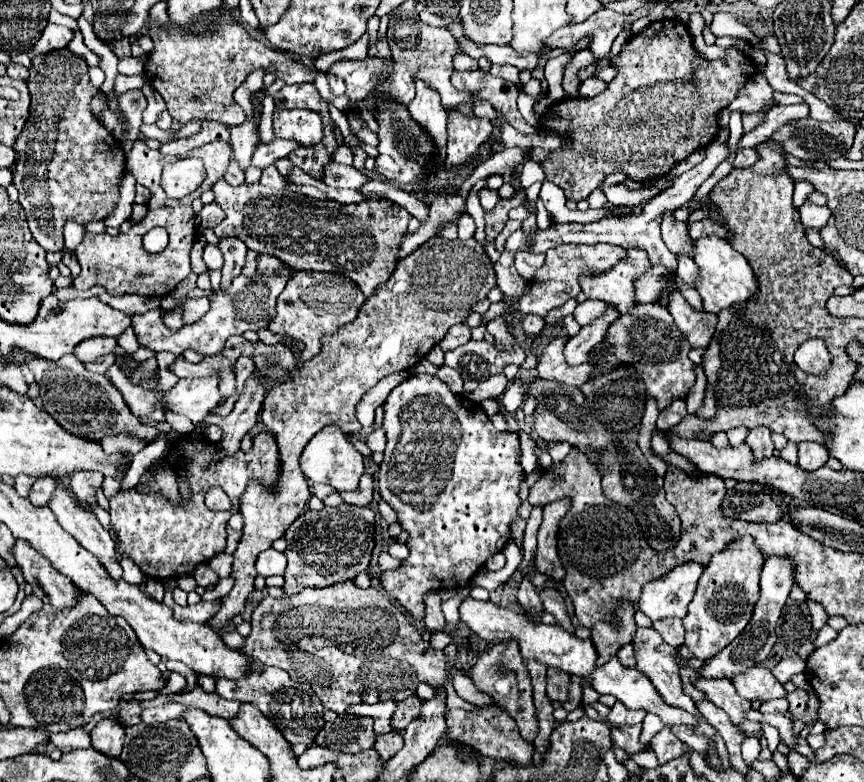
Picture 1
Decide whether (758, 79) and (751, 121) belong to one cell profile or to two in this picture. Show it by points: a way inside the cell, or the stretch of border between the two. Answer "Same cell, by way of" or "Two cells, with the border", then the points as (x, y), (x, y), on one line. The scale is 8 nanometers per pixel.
Two cells, with the border (743, 115), (747, 115), (751, 112), (756, 112), (758, 109), (763, 109), (764, 107), (771, 105), (772, 101), (774, 100)

